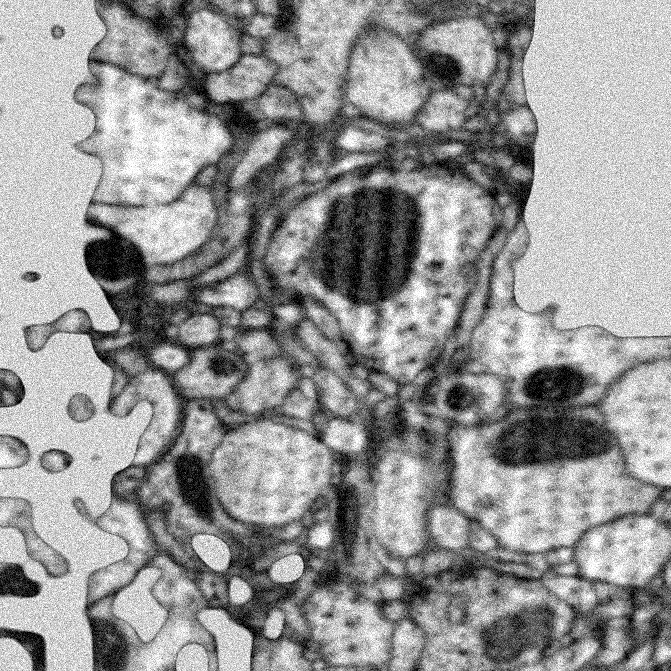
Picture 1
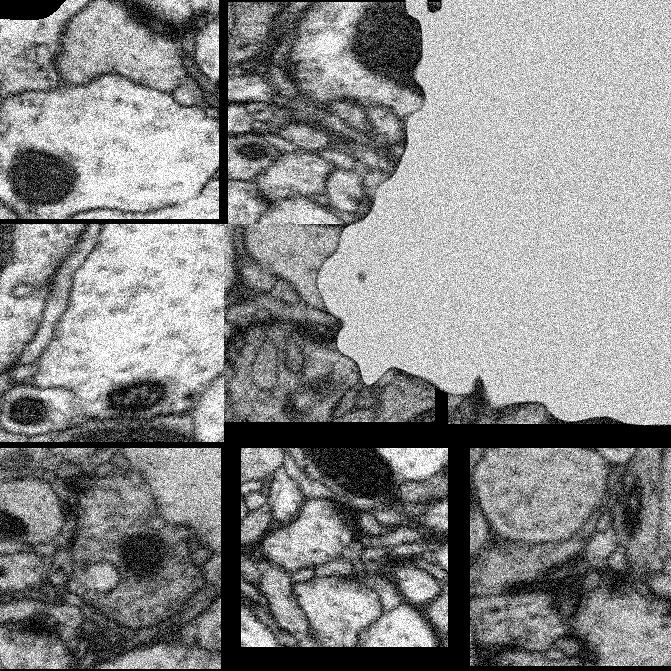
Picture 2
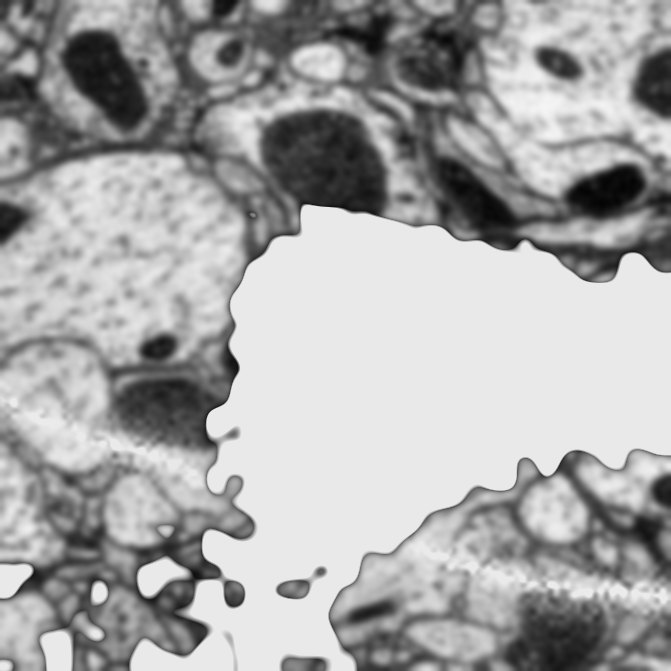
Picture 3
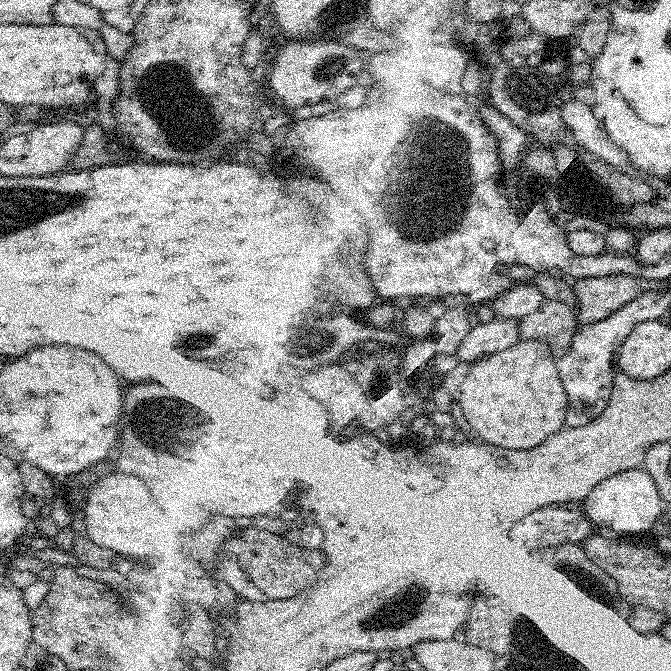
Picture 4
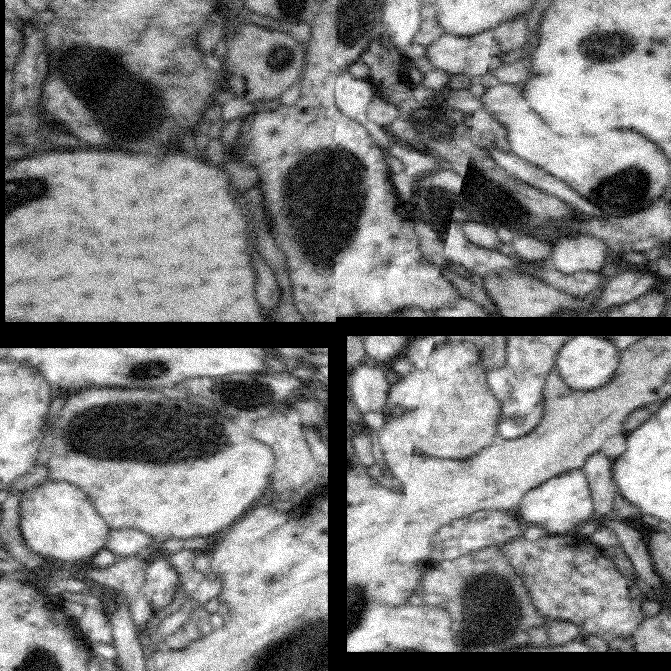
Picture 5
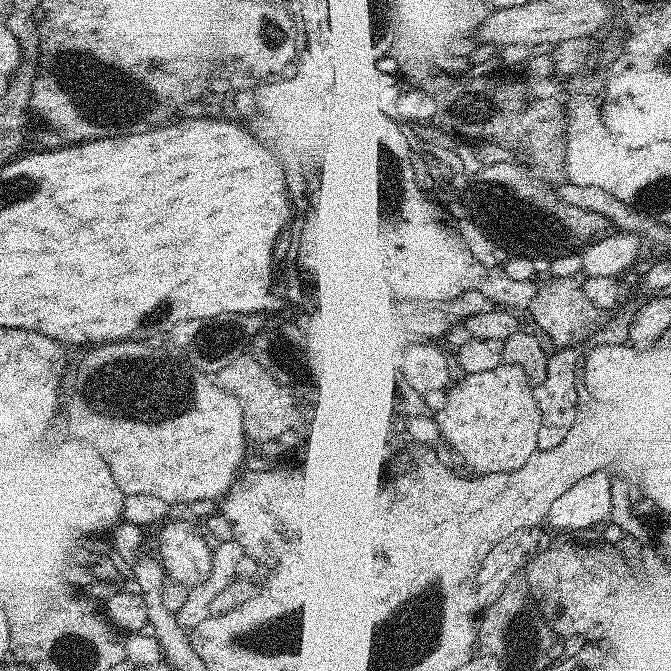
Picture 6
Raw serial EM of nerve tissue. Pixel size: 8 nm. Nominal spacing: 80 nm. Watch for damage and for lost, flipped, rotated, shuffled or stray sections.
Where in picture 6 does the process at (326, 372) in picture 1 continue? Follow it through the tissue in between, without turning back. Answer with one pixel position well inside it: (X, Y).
(427, 367)

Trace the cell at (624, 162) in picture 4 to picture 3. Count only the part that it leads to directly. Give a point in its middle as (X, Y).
(475, 142)

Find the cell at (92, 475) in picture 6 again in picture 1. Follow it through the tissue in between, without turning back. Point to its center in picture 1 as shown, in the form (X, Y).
(628, 551)

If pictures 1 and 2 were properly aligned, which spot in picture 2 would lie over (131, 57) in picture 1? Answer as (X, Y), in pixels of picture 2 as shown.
(151, 74)

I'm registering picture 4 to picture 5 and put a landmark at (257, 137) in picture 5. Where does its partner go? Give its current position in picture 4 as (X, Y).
(316, 137)

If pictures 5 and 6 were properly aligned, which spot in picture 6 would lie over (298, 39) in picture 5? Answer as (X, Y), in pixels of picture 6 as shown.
(293, 18)

